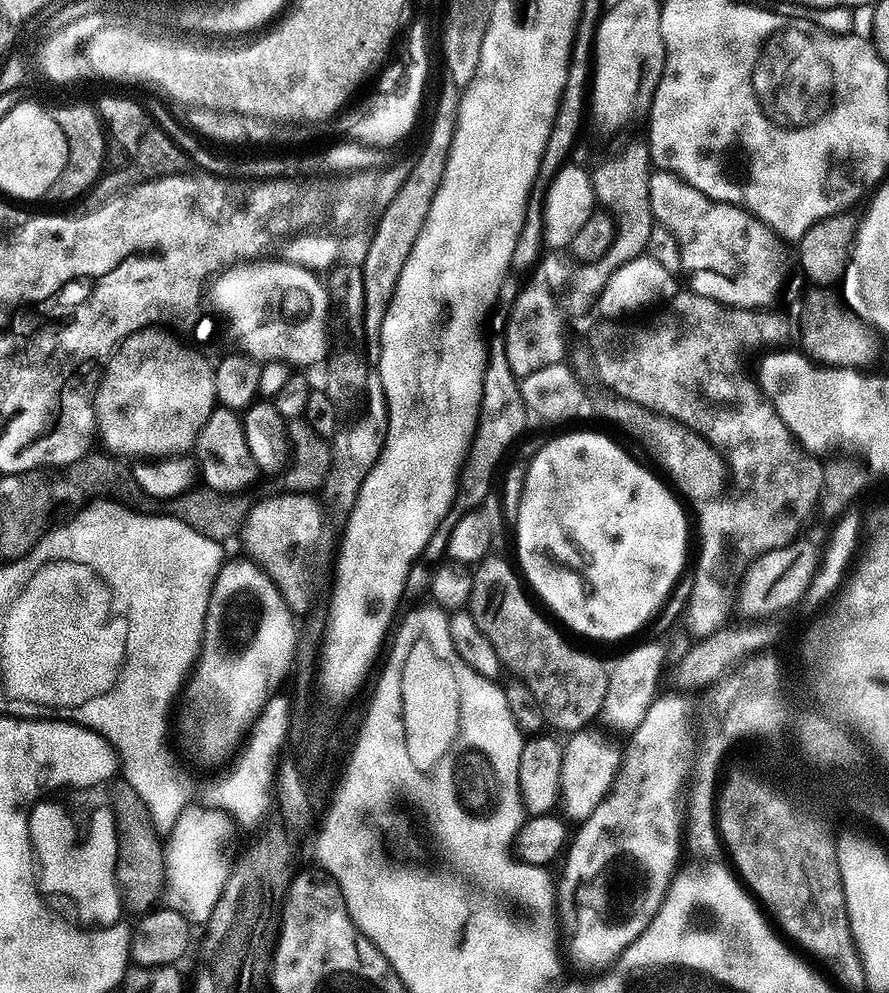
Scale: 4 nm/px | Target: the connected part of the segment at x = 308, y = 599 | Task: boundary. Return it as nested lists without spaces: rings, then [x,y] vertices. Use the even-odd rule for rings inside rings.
[[[281,491],[280,496],[268,496],[252,508],[244,517],[244,548],[247,559],[252,560],[278,586],[286,606],[293,614],[308,612],[316,600],[316,575],[320,572],[320,543],[324,540],[324,512],[312,494]]]

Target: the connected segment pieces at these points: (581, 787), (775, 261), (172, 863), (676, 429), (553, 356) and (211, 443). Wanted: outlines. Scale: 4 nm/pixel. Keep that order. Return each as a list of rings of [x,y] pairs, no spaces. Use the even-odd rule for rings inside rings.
[[[581,730],[571,733],[562,744],[564,753],[559,803],[562,808],[564,804],[563,815],[569,821],[583,822],[594,810],[594,806],[598,806],[598,802],[602,802],[604,796],[614,788],[616,775],[620,776],[622,772],[621,749],[616,749],[615,742],[607,740],[602,733],[592,731]]]
[[[653,171],[650,182],[650,206],[652,219],[659,227],[670,230],[680,247],[682,269],[688,272],[691,291],[700,296],[709,296],[719,304],[730,308],[764,310],[776,300],[780,283],[784,280],[784,256],[780,253],[782,241],[775,232],[763,224],[752,213],[733,204],[712,200],[706,194],[694,190],[685,180],[679,180],[672,172]]]
[[[189,806],[180,812],[178,819],[171,825],[169,836],[164,842],[164,887],[165,905],[182,914],[191,925],[202,924],[208,921],[218,906],[220,893],[226,890],[227,869],[222,868],[218,860],[220,846],[216,843],[216,830],[211,826],[211,818],[200,808]]]
[[[627,402],[615,403],[609,406],[609,414],[618,423],[629,424],[629,434],[660,463],[659,471],[685,501],[695,500],[697,505],[706,506],[706,498],[716,502],[725,495],[726,489],[722,486],[722,480],[730,480],[730,473],[724,457],[703,436],[698,436],[691,428],[677,424],[666,416],[658,416],[646,408],[637,408]]]
[[[528,284],[516,296],[508,325],[504,328],[502,339],[510,370],[518,378],[542,370],[542,366],[554,366],[565,359],[568,352],[568,328],[564,325],[566,313],[557,293],[544,284]]]
[[[217,406],[210,418],[206,418],[206,426],[202,426],[196,439],[194,464],[203,487],[221,494],[243,493],[247,484],[255,482],[258,469],[254,458],[250,458],[250,448],[246,446],[244,421],[239,411]]]

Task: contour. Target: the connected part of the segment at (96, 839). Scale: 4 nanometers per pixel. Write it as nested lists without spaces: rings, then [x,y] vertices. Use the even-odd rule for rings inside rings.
[[[52,784],[52,788],[40,788],[24,811],[32,892],[44,908],[44,916],[72,932],[80,932],[80,936],[104,936],[122,920],[122,893],[116,883],[116,814],[109,793],[107,796],[104,791],[102,784]]]

